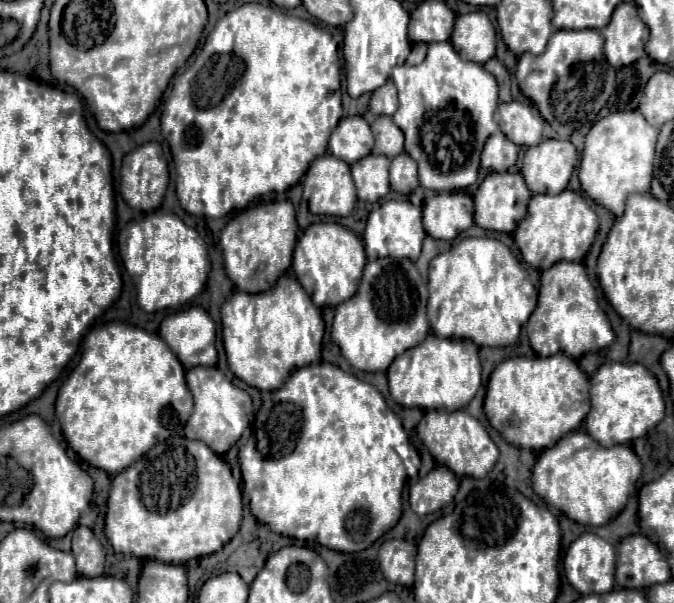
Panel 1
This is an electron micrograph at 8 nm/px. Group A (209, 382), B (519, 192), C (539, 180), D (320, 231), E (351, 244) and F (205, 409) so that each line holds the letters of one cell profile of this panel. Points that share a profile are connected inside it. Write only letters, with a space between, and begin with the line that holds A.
A F
B
C
D E

